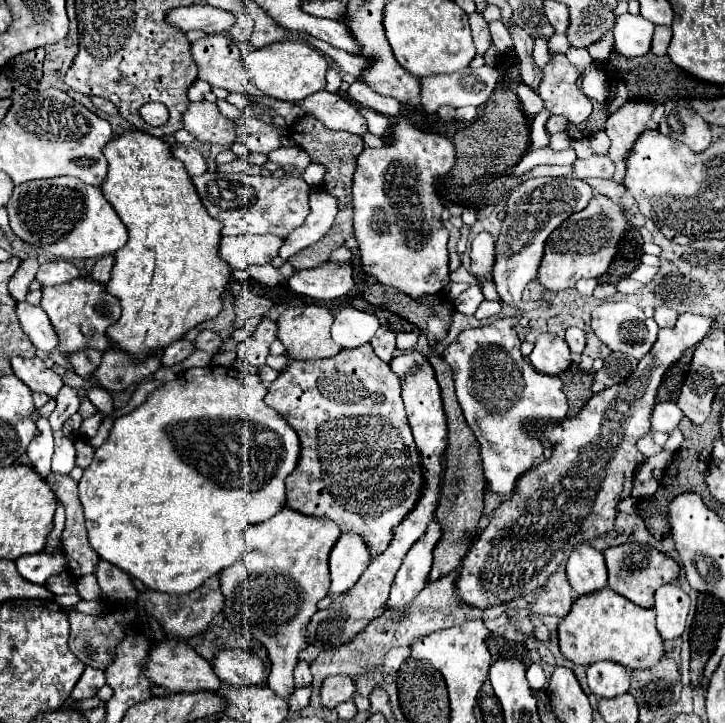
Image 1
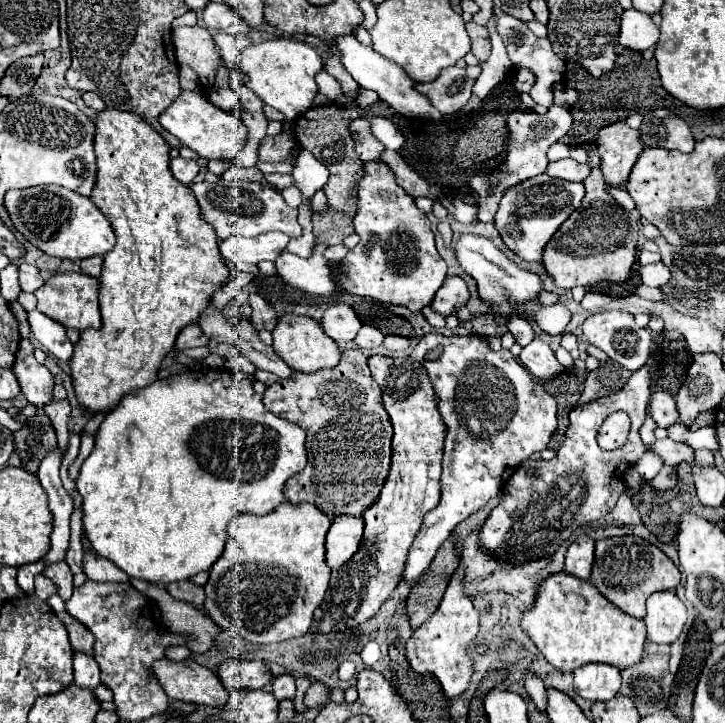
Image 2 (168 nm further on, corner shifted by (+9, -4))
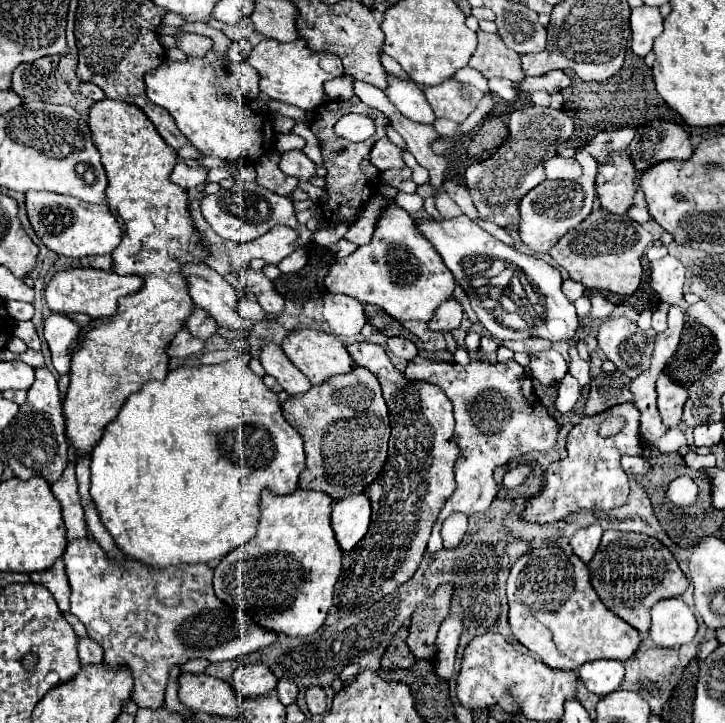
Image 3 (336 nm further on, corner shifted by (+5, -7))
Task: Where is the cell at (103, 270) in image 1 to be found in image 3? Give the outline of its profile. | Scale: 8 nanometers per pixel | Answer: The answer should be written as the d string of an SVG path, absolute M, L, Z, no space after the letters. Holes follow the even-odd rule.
M92 256L92 258L82 258L80 260L84 268L100 268L100 270L110 270L112 268L112 258L106 256Z

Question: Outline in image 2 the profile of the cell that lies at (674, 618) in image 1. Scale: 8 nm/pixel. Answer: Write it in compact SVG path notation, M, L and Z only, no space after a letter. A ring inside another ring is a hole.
M660 591L648 597L648 613L644 617L648 639L654 643L674 643L686 625L686 605L674 591Z

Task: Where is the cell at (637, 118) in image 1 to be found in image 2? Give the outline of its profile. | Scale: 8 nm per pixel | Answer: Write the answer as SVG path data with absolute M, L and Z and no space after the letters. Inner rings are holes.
M624 121L600 129L596 147L602 159L602 177L606 185L612 187L620 187L628 181L628 175L644 149L640 133L630 129Z

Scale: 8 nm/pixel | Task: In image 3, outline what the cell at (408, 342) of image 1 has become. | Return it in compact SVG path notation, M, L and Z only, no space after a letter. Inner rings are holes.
M388 338L388 348L392 350L392 354L406 360L412 360L418 354L418 348L414 346L414 342L406 338Z

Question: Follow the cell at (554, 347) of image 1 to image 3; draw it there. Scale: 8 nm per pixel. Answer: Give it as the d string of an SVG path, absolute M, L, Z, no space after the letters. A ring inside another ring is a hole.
M554 348L538 352L538 354L532 354L528 368L530 368L532 378L536 378L544 386L560 384L562 378L566 376L566 372L568 372L566 360Z

